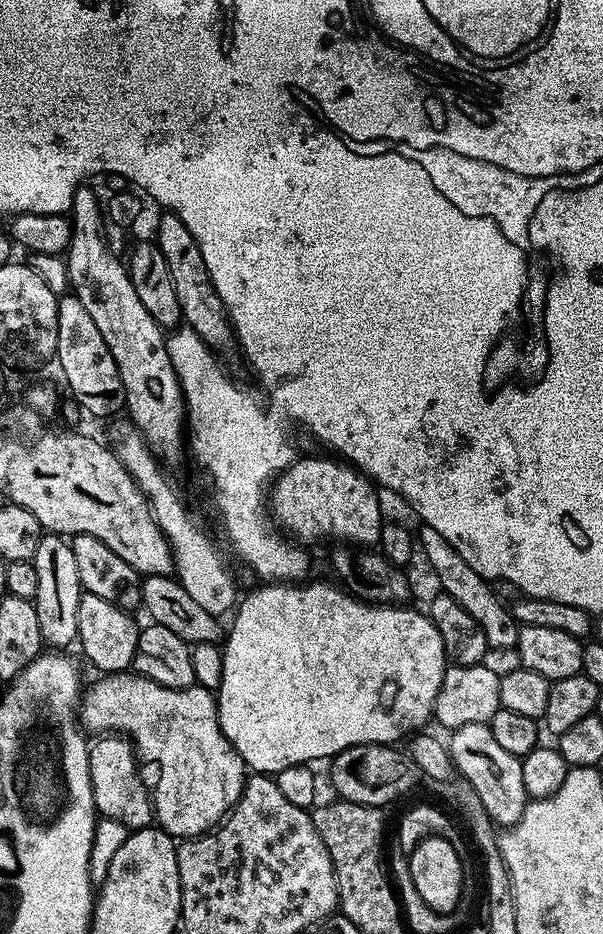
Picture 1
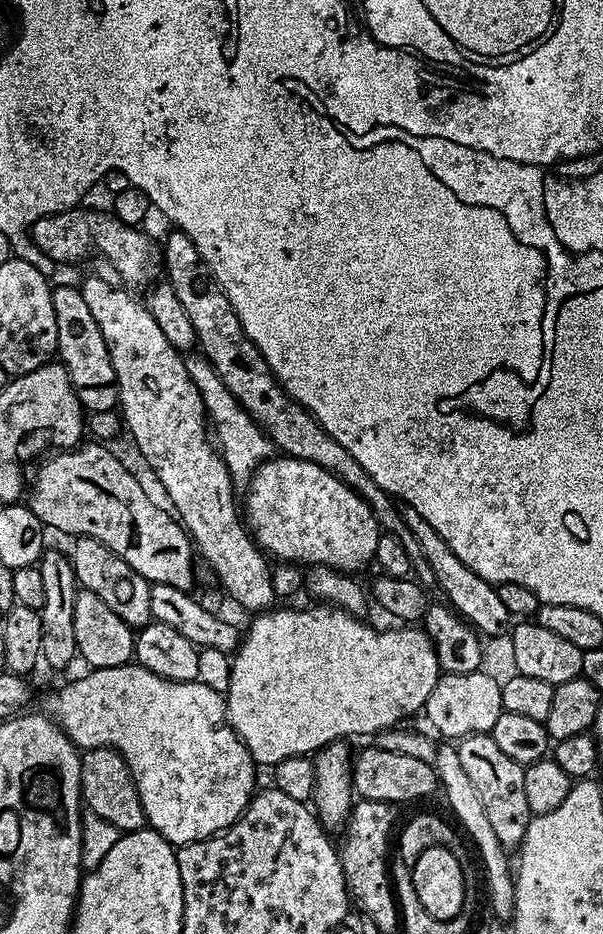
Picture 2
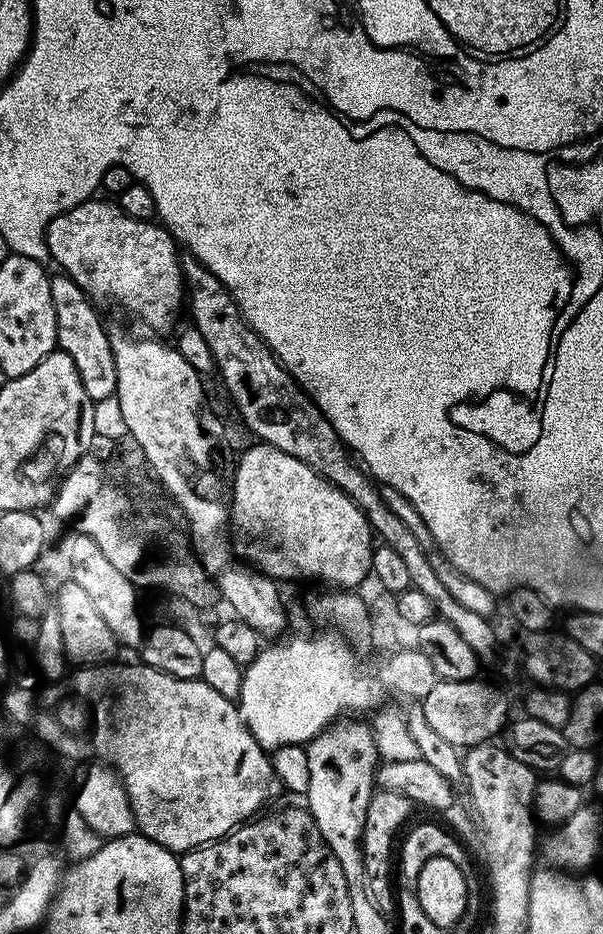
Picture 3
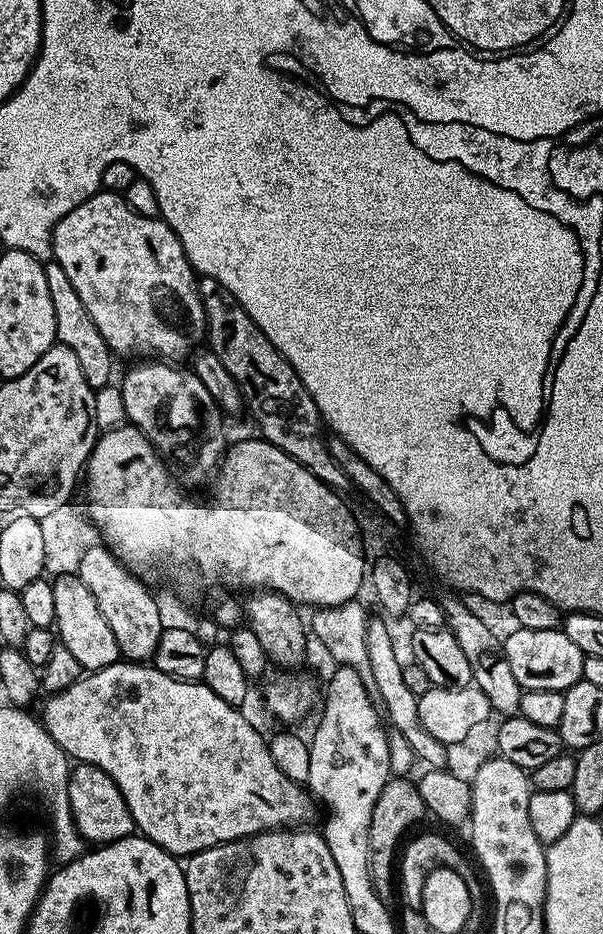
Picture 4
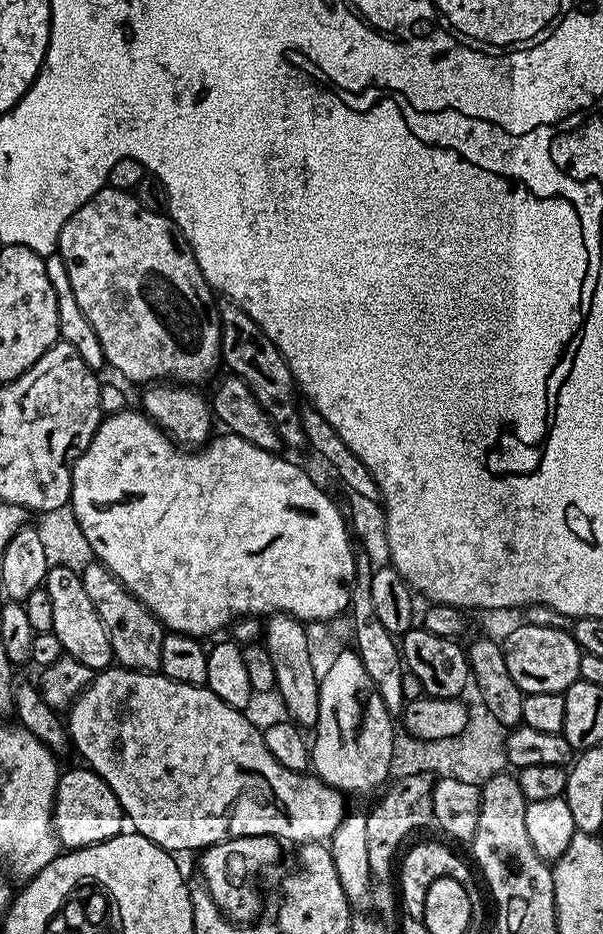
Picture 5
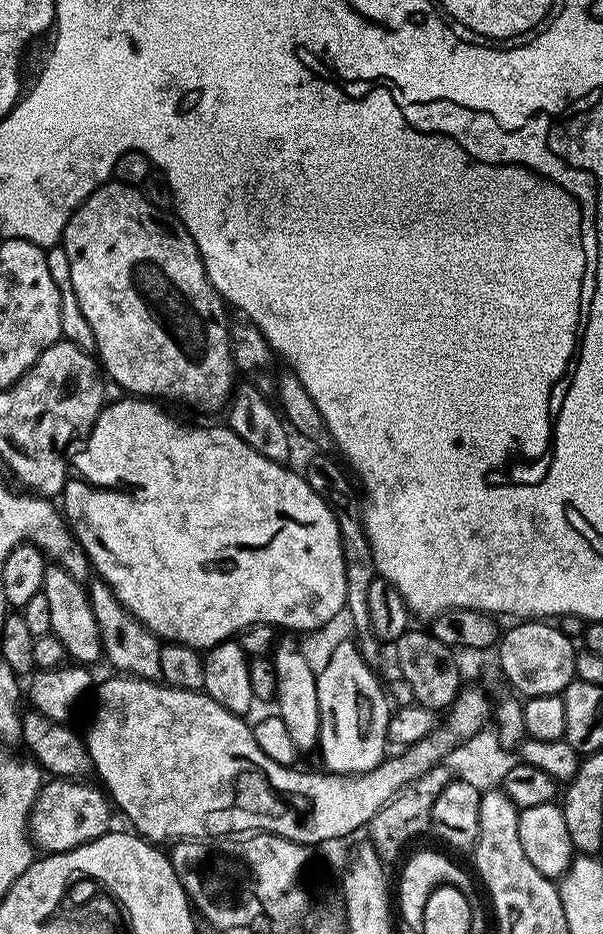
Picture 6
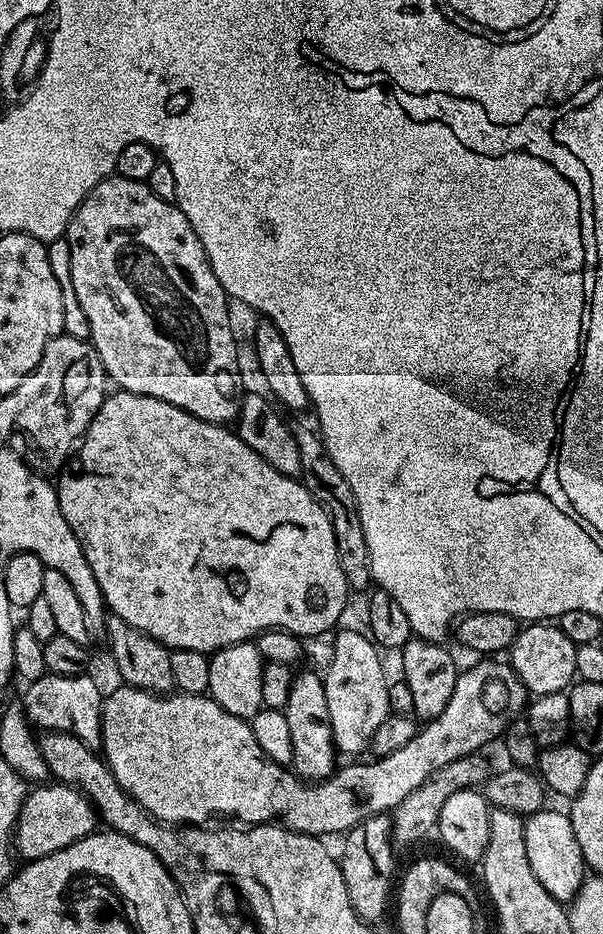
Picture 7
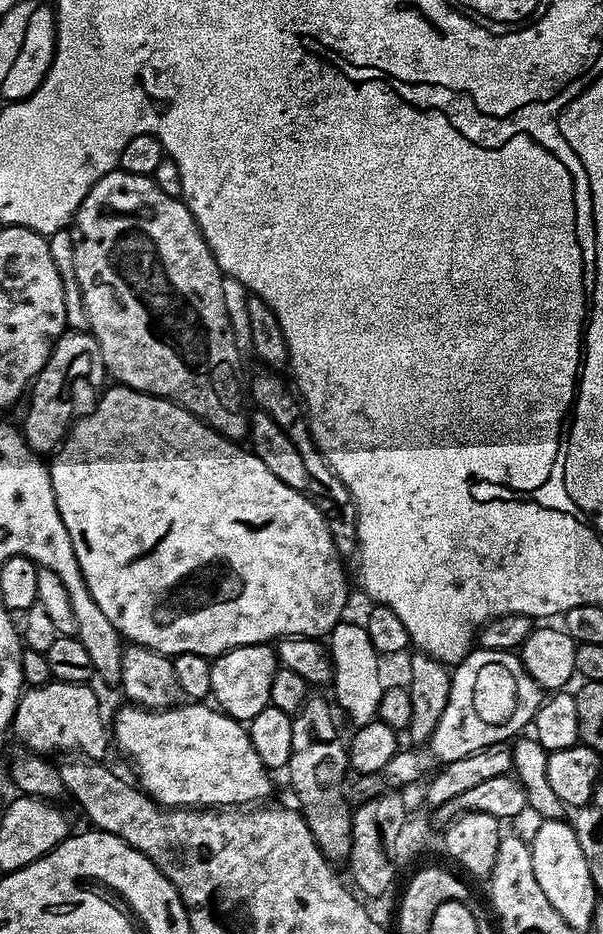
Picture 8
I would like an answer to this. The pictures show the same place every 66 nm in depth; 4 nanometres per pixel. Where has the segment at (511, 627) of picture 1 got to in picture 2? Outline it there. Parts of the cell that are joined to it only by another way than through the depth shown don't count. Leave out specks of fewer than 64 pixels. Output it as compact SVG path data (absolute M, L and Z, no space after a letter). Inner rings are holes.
M405 507L403 513L406 526L410 526L410 534L414 534L418 546L422 546L422 554L430 570L434 570L435 587L438 586L444 591L443 599L458 615L463 616L477 633L485 637L502 635L507 630L508 623L513 623L514 617L506 610L502 598L498 598L496 585L474 574L474 570L470 570L470 566L466 566L466 562L462 562L462 558L458 558L458 554L454 554L450 546L446 546L442 534L438 534L438 530L434 530L434 526L430 526L430 522L426 522L422 514L418 514L418 510Z

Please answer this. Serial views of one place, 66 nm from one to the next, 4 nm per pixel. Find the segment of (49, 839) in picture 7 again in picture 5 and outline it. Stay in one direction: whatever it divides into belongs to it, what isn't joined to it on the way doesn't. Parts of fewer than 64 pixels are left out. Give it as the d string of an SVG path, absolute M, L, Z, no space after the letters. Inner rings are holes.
M79 766L61 771L56 787L56 807L54 827L56 836L65 849L89 848L91 844L101 844L119 836L126 828L126 817L114 790L98 773L87 766Z

